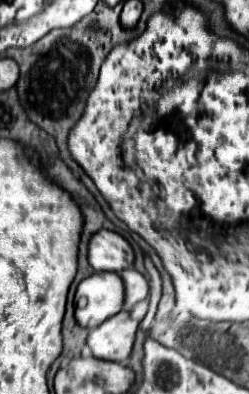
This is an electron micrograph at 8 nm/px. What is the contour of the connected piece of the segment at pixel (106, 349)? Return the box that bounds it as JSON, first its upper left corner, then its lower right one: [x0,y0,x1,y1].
[88,310,138,362]

